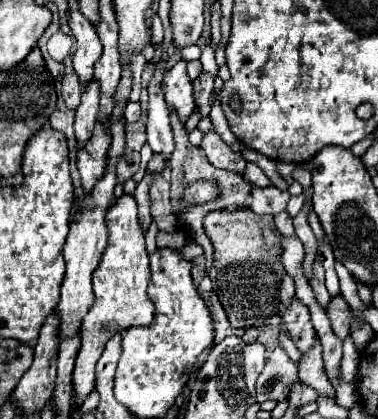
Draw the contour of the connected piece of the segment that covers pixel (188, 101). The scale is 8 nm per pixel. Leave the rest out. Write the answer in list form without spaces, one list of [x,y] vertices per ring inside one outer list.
[[[176,62],[176,66],[164,74],[162,90],[168,106],[176,110],[178,120],[184,124],[196,106],[192,98],[192,82],[186,74],[186,62]]]

